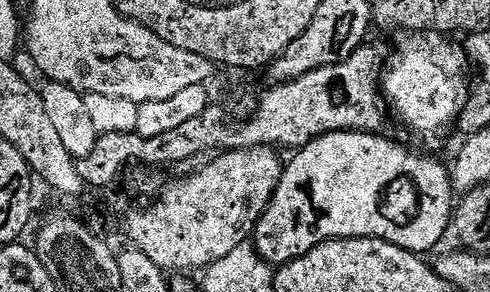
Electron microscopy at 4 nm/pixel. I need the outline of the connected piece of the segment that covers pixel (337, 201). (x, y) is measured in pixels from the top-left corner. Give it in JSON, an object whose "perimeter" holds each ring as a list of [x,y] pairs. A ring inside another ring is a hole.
{"perimeter":[[[339,130],[336,134],[322,134],[292,153],[295,155],[291,163],[282,167],[268,206],[253,226],[253,245],[264,262],[282,268],[287,263],[287,254],[299,258],[322,242],[337,238],[376,238],[402,250],[433,250],[445,232],[453,207],[448,167],[379,136],[375,132]]]}

